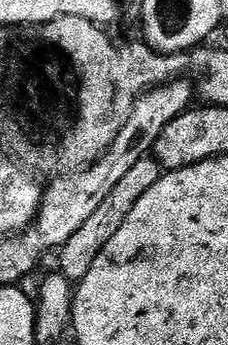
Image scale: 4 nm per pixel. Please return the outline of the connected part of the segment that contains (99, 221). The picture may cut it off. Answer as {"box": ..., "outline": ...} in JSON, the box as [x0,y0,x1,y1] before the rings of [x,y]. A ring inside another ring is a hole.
{"box":[59,158,161,282],"outline":[[[154,158],[134,162],[133,168],[122,177],[122,182],[118,182],[118,186],[114,186],[114,190],[110,190],[106,202],[102,202],[102,206],[98,206],[96,213],[77,233],[70,237],[70,242],[66,242],[59,248],[59,275],[65,276],[73,282],[86,278],[86,274],[90,270],[90,266],[94,266],[98,254],[102,254],[102,246],[106,246],[106,242],[110,242],[110,238],[114,238],[114,234],[118,234],[118,226],[122,226],[122,222],[126,222],[126,214],[130,214],[130,210],[134,210],[134,202],[138,202],[138,198],[142,198],[142,194],[146,194],[146,190],[150,190],[150,186],[154,186],[154,182],[158,182],[161,174],[160,163]]]}

